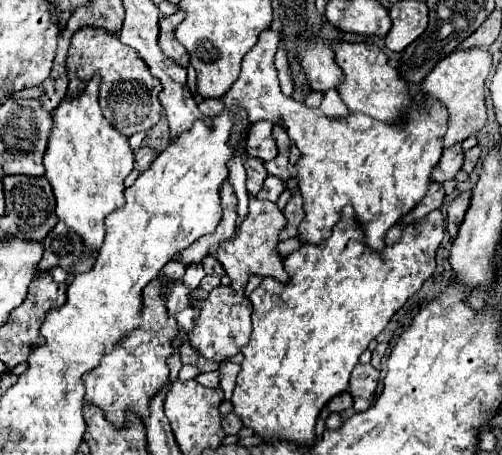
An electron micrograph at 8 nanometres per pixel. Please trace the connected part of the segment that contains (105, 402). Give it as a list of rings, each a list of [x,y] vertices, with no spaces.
[[[158,275],[154,281],[146,285],[142,293],[144,307],[140,311],[142,325],[130,335],[122,337],[114,345],[114,349],[100,359],[100,365],[88,371],[88,375],[84,375],[86,401],[100,407],[114,425],[124,425],[126,411],[132,411],[138,417],[146,417],[150,397],[154,395],[156,389],[160,389],[160,385],[168,383],[166,359],[172,355],[170,341],[178,333],[176,321],[172,321],[166,313],[166,289],[168,287],[170,287],[170,281],[164,283],[162,275]]]

